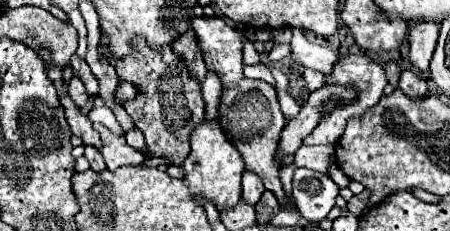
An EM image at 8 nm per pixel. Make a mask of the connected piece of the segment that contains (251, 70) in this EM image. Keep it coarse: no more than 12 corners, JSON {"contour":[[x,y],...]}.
{"contour":[[266,65],[244,67],[246,77],[258,77],[262,81],[276,85],[272,73]]}

